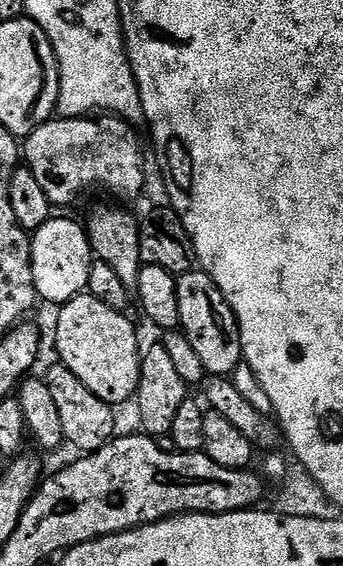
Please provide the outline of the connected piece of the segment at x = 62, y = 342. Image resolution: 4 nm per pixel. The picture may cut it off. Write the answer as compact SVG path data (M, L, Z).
M84 291L62 305L55 321L55 349L64 367L82 388L108 403L127 401L130 397L132 400L139 387L139 333L119 309L122 308Z

